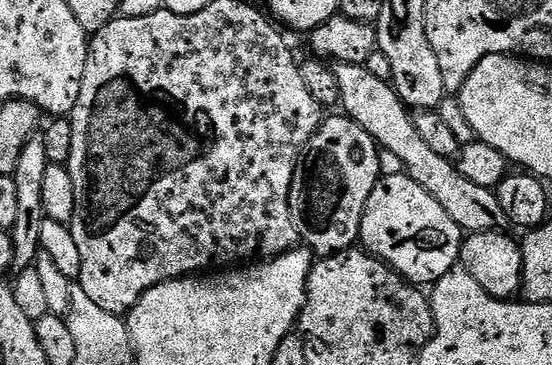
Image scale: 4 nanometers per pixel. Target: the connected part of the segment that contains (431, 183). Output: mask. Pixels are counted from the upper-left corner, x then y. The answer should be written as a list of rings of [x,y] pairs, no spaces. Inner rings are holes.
[[[338,63],[334,67],[337,76],[337,88],[339,89],[339,106],[342,113],[352,118],[382,149],[395,153],[401,160],[403,169],[445,212],[453,224],[457,224],[464,232],[476,234],[477,232],[489,232],[490,230],[503,230],[508,225],[505,212],[501,212],[501,204],[497,200],[494,190],[480,188],[465,180],[461,176],[458,165],[452,159],[445,156],[437,156],[425,140],[421,140],[421,132],[417,132],[412,111],[399,98],[398,92],[390,82],[377,80],[373,72],[369,72],[366,65]]]

